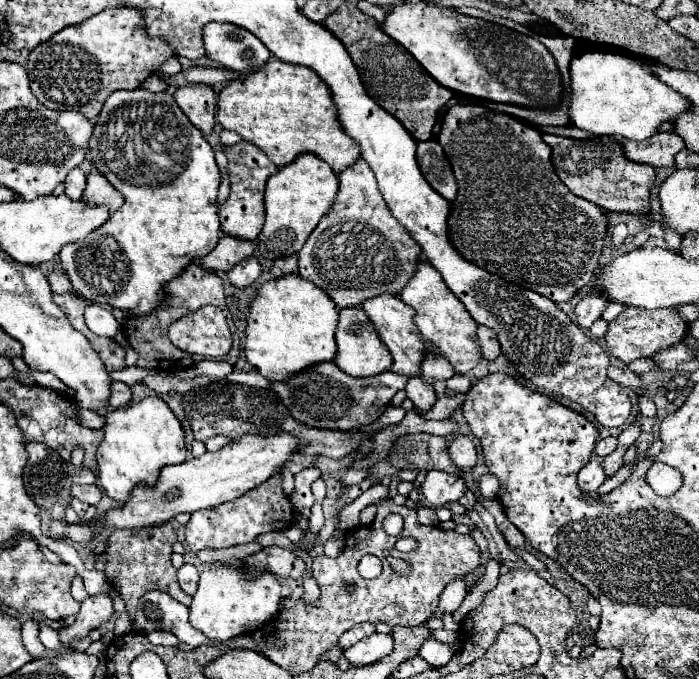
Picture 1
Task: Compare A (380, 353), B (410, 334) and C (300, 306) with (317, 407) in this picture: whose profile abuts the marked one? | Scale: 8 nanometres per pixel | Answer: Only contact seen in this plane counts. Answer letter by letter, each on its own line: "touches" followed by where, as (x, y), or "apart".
A: touches (357, 376)
B: touches (398, 373)
C: touches (301, 370)

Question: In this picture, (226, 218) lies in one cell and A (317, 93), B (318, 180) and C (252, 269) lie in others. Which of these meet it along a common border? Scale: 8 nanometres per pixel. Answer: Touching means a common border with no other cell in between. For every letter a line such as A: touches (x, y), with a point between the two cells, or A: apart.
A: touches (262, 151)
B: touches (264, 205)
C: apart

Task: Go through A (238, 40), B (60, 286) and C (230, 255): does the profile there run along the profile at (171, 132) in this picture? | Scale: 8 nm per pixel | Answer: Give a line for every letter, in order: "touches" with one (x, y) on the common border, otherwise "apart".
A: apart
B: touches (71, 282)
C: touches (212, 249)

